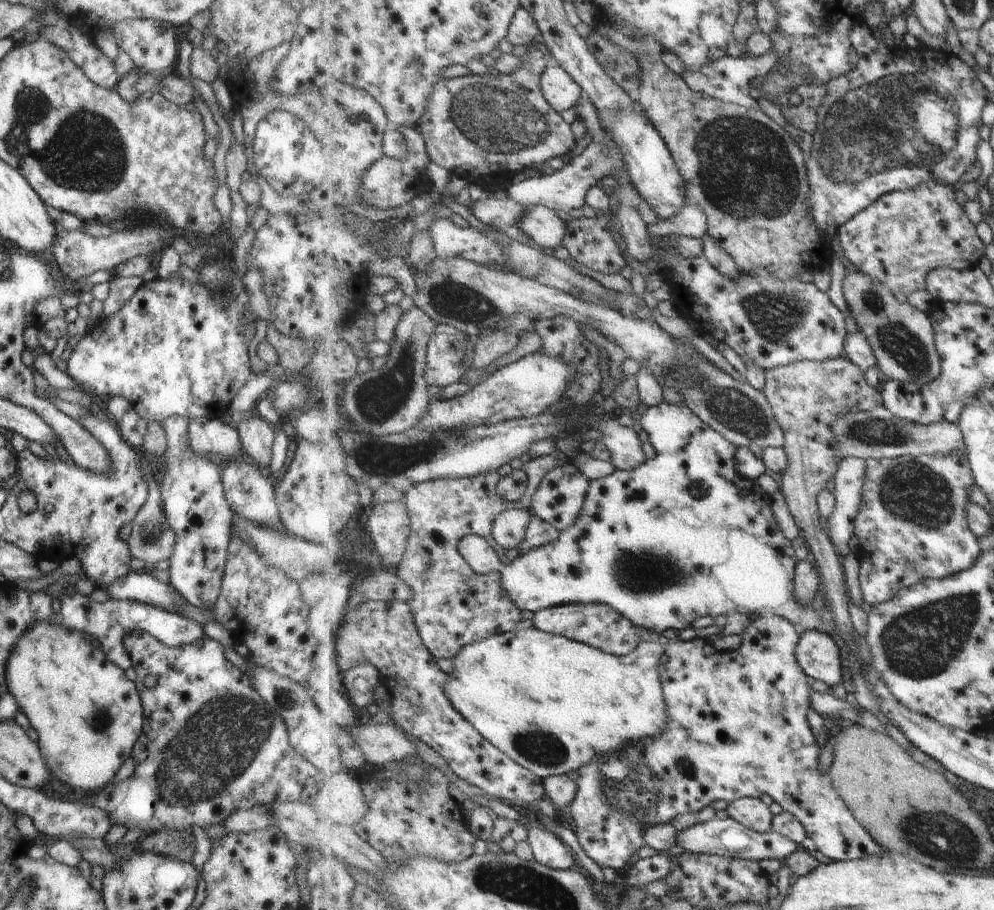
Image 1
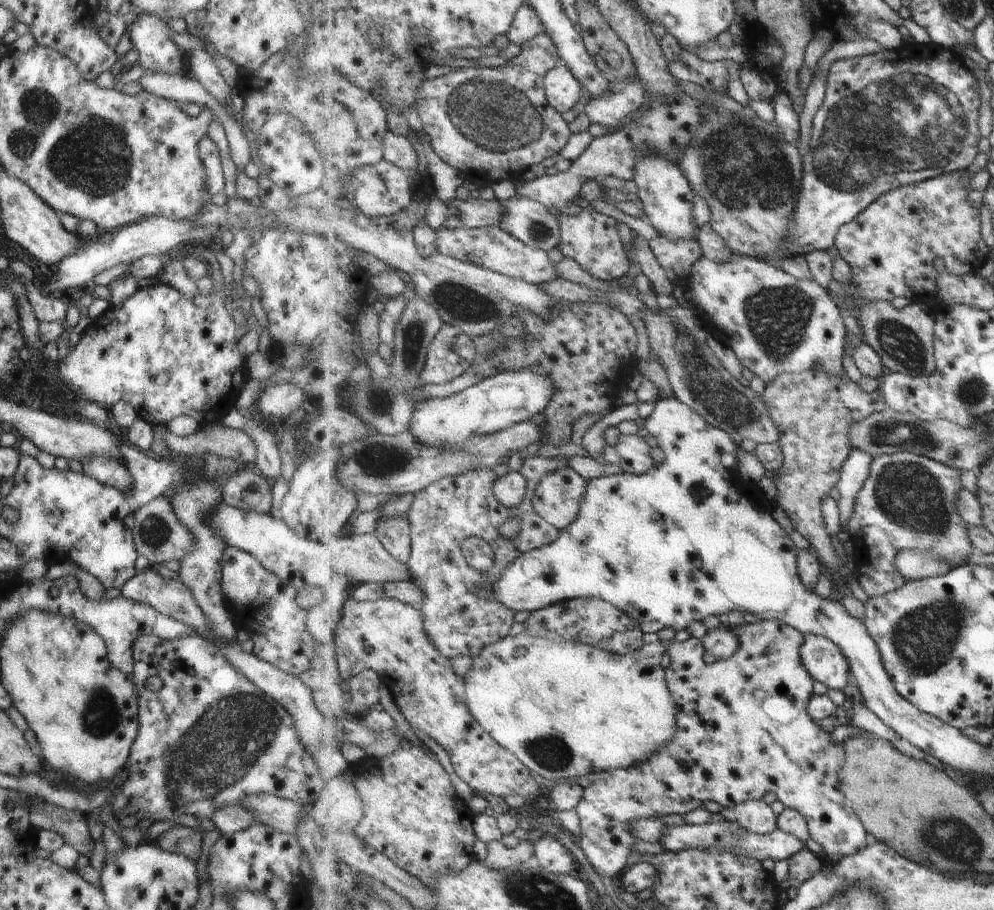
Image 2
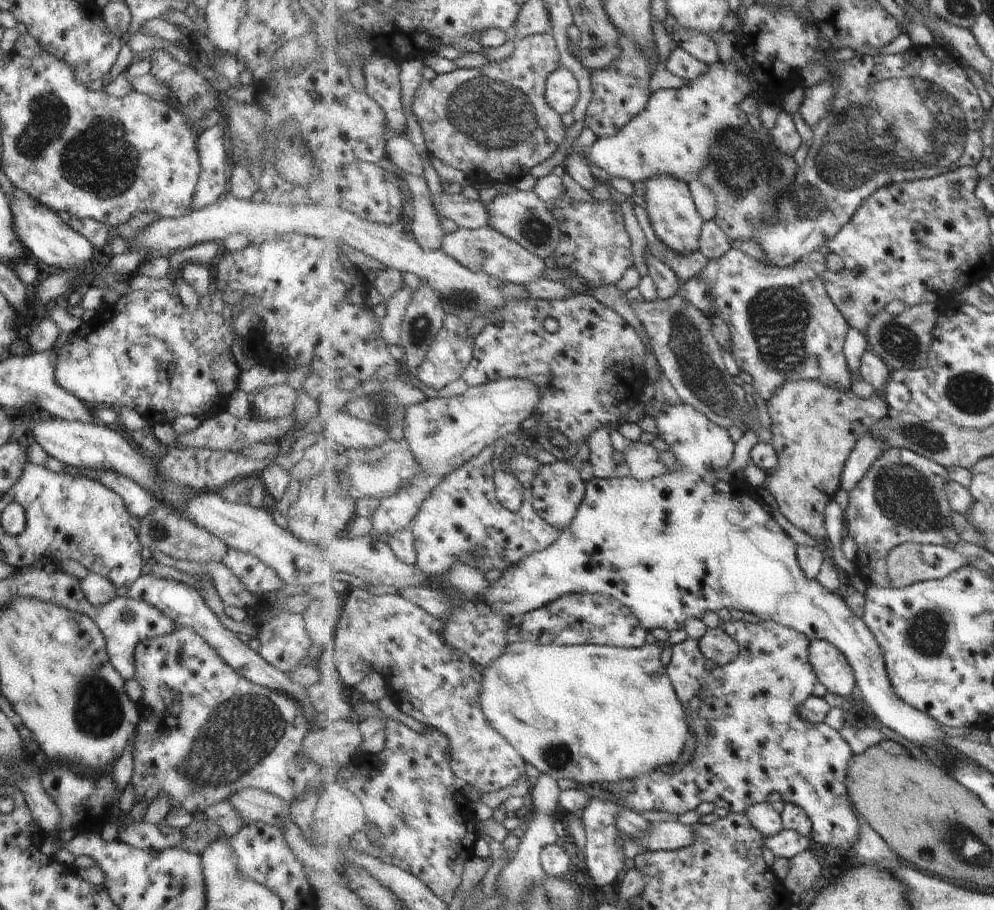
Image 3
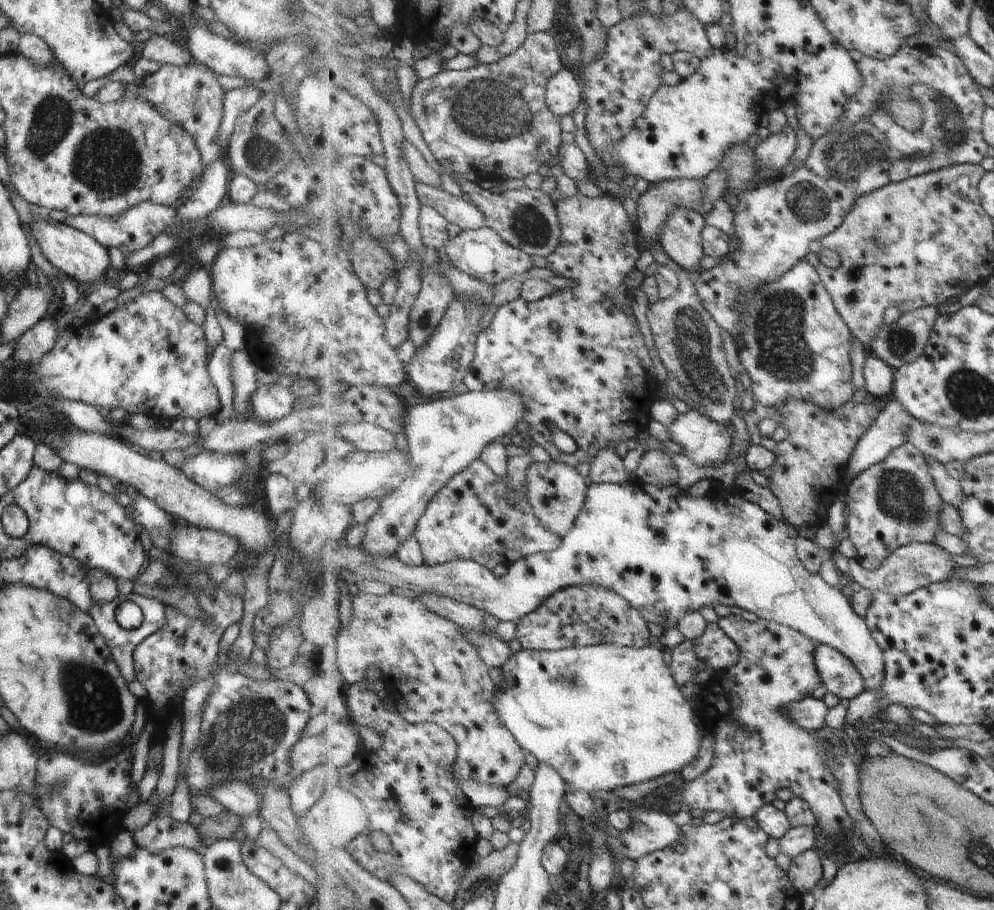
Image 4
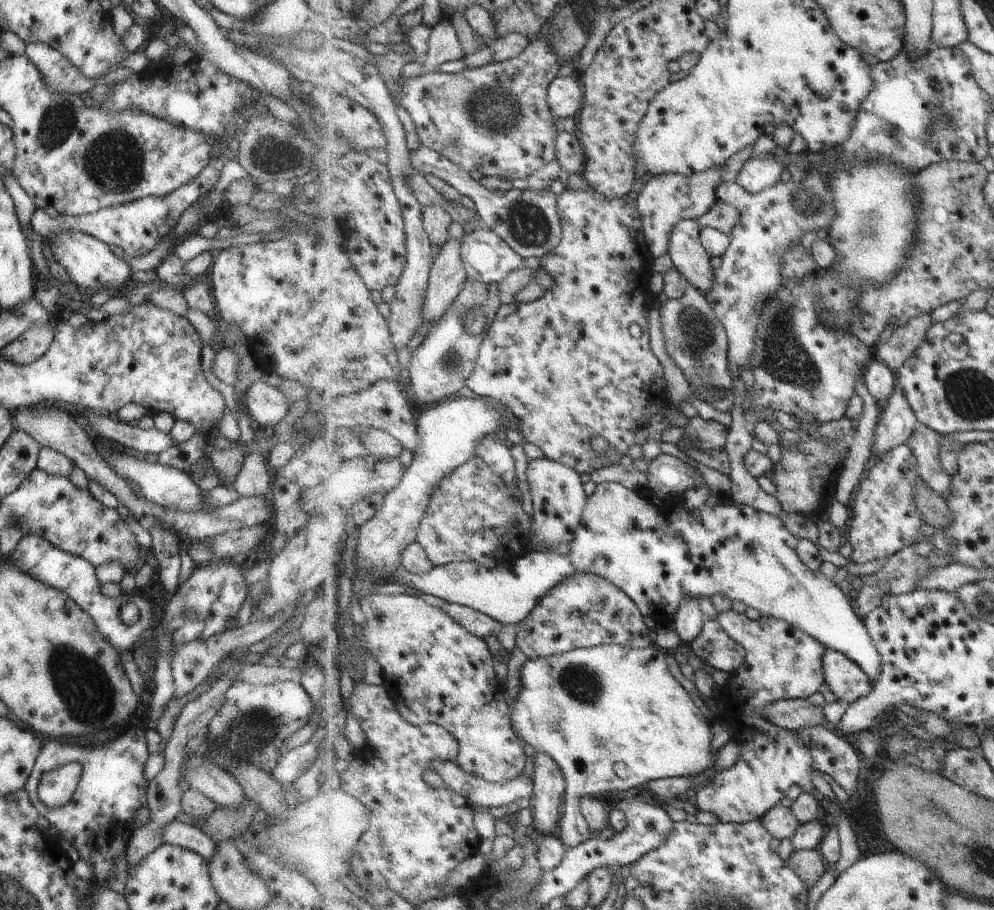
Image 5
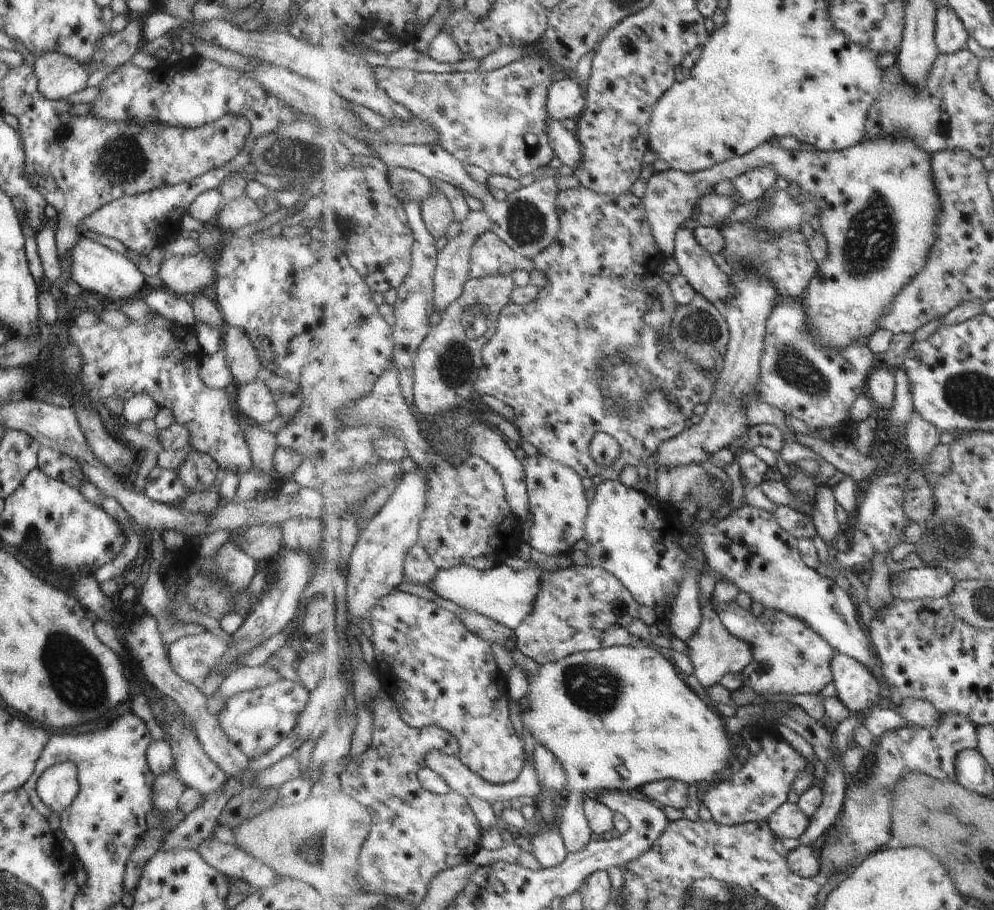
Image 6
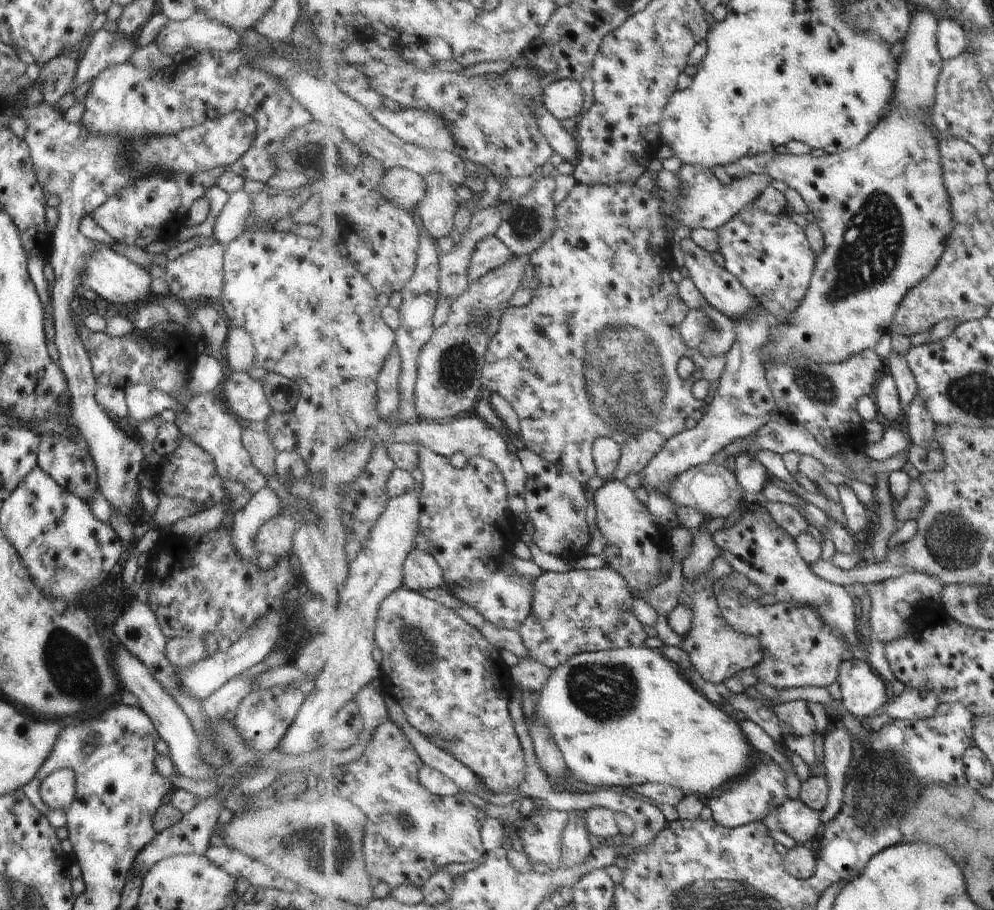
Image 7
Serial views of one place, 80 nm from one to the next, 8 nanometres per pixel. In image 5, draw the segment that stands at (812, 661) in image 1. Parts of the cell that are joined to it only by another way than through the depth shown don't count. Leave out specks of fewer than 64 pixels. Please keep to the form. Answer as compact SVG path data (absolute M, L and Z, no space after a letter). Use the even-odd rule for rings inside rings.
M827 648L823 670L828 687L847 706L873 692L874 686L871 686L867 674L841 652Z

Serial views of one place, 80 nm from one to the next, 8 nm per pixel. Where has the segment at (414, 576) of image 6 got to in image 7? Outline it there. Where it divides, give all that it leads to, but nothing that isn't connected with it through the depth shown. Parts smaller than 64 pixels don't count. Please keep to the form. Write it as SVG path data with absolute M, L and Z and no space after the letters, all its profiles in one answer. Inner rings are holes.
M414 548L404 565L404 586L411 590L445 587L442 566L431 553Z

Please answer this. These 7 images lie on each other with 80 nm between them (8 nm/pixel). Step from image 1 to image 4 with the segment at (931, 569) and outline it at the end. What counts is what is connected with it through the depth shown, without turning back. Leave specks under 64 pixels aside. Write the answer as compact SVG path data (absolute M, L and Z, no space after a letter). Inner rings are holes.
M906 443L893 450L886 460L871 466L859 478L848 484L846 488L847 529L849 539L856 549L855 559L863 568L875 571L895 552L897 548L912 543L933 543L935 533L941 528L939 519L940 504L943 498L939 495L938 483L931 478L931 464L922 451Z

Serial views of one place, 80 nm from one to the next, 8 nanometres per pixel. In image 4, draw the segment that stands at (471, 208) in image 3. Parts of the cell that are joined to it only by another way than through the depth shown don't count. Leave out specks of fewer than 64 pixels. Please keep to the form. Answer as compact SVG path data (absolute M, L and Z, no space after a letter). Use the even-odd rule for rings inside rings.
M417 181L416 190L422 205L435 208L443 218L462 230L486 227L485 216L472 201L451 196L444 190L439 190L421 181Z

